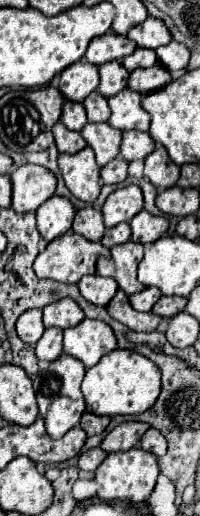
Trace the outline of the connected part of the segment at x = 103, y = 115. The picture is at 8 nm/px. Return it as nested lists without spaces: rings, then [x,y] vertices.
[[[98,90],[92,92],[92,94],[84,100],[84,108],[86,108],[86,112],[88,112],[88,120],[90,120],[90,122],[108,122],[108,116],[110,116],[108,98],[102,96]]]

